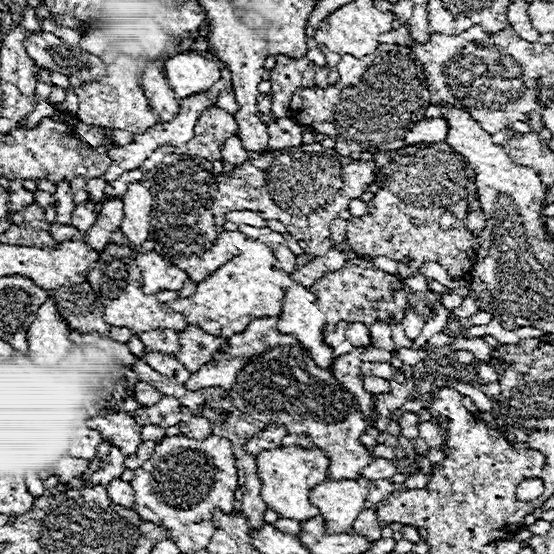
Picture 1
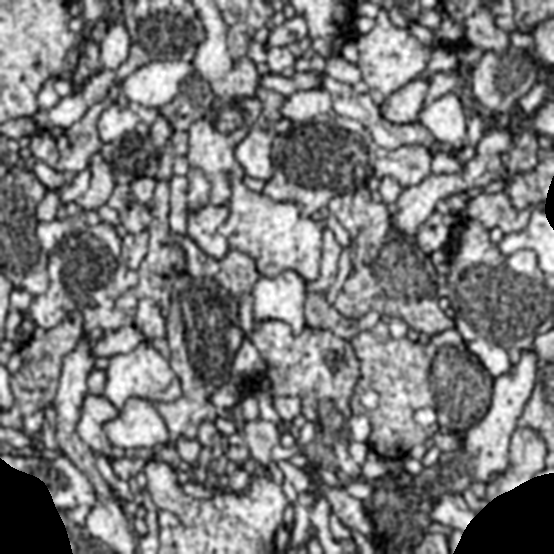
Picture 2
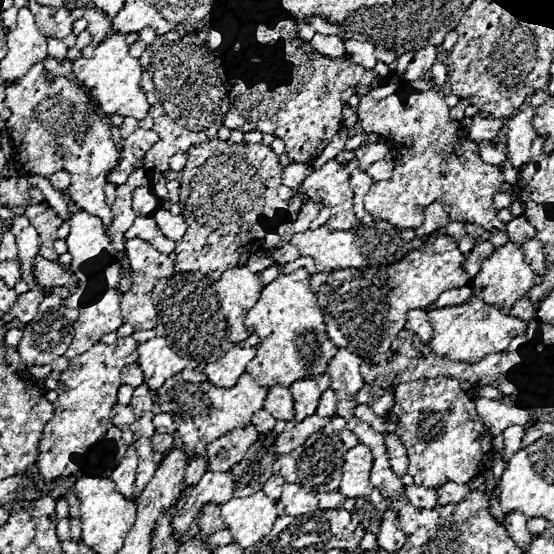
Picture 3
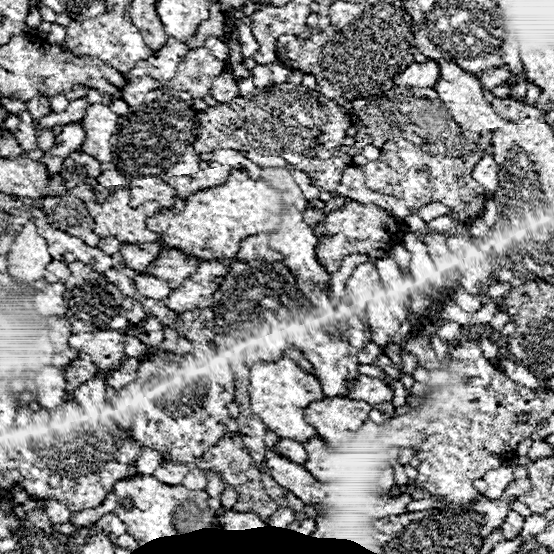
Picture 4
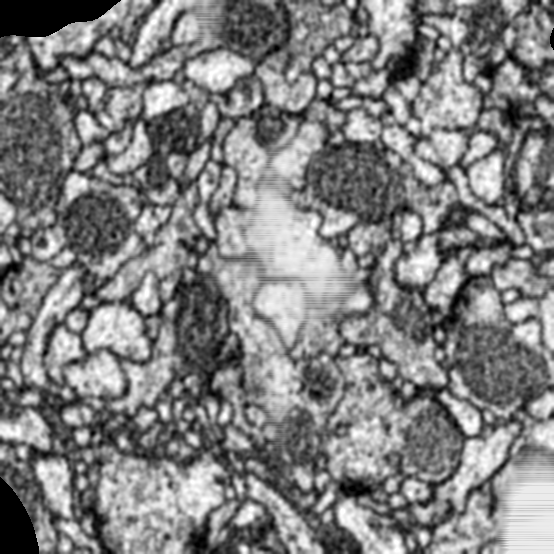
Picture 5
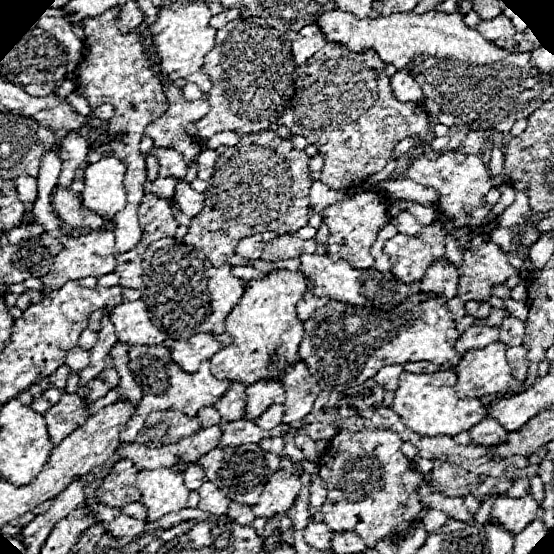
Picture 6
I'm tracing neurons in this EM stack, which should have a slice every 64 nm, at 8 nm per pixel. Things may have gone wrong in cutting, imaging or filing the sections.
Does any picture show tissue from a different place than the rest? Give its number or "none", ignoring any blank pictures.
none

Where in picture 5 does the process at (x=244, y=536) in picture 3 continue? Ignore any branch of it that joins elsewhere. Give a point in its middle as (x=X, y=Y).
(x=215, y=71)

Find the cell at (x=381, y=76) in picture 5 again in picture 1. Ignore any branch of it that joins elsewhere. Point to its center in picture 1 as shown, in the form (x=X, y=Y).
(x=97, y=188)

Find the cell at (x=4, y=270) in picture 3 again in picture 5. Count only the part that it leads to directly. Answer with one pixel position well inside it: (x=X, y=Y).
(x=481, y=144)

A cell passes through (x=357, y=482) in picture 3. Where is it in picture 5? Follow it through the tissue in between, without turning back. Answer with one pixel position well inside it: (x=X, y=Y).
(x=134, y=156)

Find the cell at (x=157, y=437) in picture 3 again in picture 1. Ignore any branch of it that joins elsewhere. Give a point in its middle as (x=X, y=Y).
(x=64, y=197)

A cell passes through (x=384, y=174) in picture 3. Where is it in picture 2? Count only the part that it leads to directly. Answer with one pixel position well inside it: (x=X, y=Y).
(x=286, y=408)

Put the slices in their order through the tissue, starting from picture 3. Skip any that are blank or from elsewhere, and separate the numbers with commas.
3, 6, 4, 1, 2, 5

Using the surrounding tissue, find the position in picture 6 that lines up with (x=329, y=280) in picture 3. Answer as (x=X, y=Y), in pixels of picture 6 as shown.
(x=319, y=308)

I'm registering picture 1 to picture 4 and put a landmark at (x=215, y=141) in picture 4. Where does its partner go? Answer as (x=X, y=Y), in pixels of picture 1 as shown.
(x=231, y=204)

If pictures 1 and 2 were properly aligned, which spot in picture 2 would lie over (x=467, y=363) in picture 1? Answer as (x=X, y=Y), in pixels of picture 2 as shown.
(x=302, y=494)

